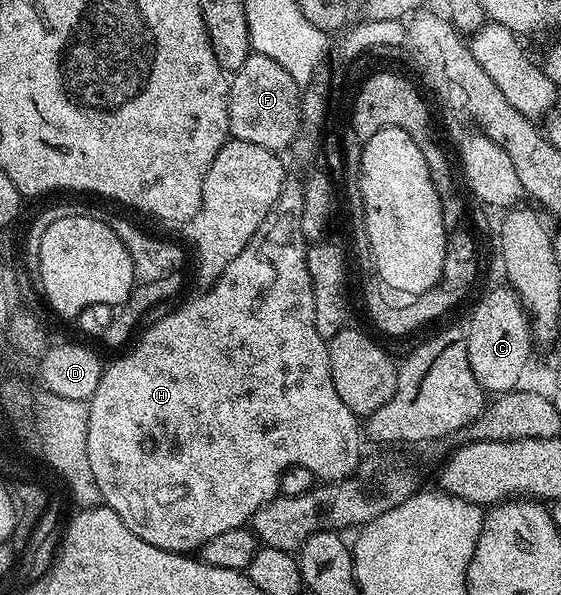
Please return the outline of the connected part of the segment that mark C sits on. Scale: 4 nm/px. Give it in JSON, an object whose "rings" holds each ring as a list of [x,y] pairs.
{"rings":[[[508,285],[489,291],[473,307],[469,315],[467,337],[467,361],[475,381],[487,393],[512,391],[525,375],[525,366],[529,363],[529,346],[535,343],[533,328],[528,314],[521,306],[521,297]]]}

